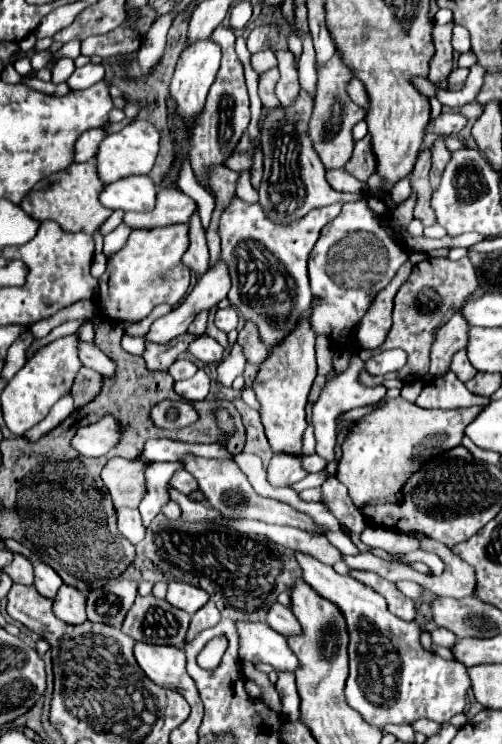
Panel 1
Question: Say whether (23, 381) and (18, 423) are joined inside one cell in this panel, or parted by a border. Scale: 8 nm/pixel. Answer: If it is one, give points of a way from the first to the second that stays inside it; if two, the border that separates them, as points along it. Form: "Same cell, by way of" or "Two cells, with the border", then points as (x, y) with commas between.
Same cell, by way of (18, 404)

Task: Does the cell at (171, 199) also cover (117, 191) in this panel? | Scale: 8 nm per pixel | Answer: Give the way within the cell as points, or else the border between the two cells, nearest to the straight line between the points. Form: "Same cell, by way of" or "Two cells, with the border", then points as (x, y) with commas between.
Two cells, with the border (126, 212), (150, 211), (155, 206), (157, 189)

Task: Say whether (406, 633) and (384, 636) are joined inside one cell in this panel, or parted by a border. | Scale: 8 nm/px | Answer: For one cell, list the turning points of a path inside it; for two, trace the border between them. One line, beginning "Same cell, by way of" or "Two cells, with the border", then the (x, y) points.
Same cell, by way of (395, 639)

